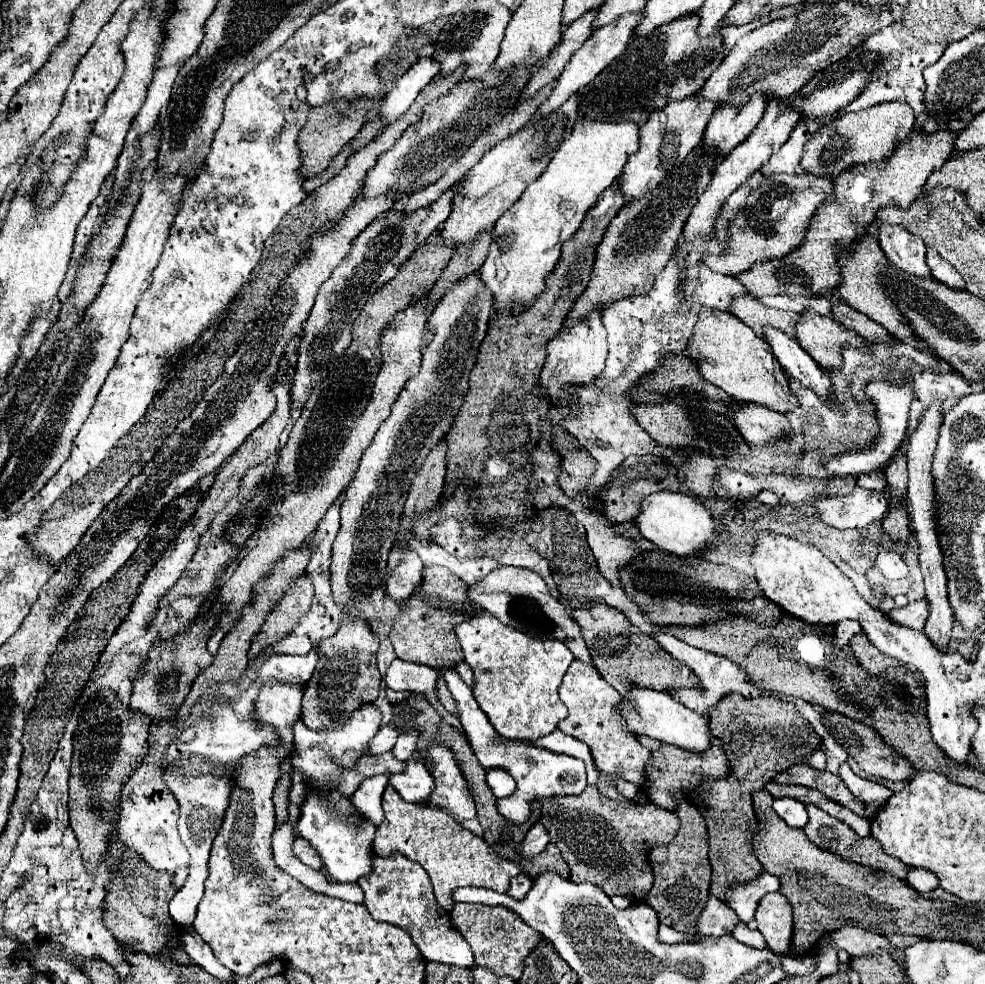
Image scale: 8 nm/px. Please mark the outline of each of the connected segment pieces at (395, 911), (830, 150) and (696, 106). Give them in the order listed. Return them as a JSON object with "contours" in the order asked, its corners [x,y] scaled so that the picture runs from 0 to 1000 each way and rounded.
{"contours":[[[[378,868],[378,886],[368,890],[363,898],[370,904],[370,921],[374,923],[376,931],[384,937],[394,937],[410,943],[432,976],[473,984],[481,980],[477,959],[469,953],[467,947],[461,945],[457,927],[443,919],[437,892],[426,878],[408,868],[396,868],[392,872]]],[[[895,104],[889,106],[885,110],[879,112],[871,112],[871,114],[861,114],[855,116],[847,122],[843,122],[841,126],[837,126],[818,146],[816,146],[816,159],[814,159],[814,171],[826,179],[835,179],[835,181],[847,181],[851,175],[867,169],[867,167],[879,167],[883,163],[899,163],[908,150],[928,132],[928,114],[920,104]]],[[[707,96],[694,102],[678,104],[674,110],[668,110],[660,116],[658,124],[652,126],[650,130],[650,152],[638,161],[629,181],[629,191],[634,195],[636,205],[648,203],[648,199],[654,199],[660,191],[666,191],[680,171],[692,167],[696,157],[711,146],[717,126],[725,112],[727,112],[725,104],[709,102]]]]}

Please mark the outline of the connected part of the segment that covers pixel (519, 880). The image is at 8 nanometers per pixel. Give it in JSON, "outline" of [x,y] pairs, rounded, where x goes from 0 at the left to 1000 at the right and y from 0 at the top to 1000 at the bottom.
{"outline":[[[526,888],[526,890],[522,890],[522,892],[518,894],[518,904],[516,904],[514,909],[520,911],[522,915],[530,915],[530,913],[536,909],[538,900],[540,900],[538,890],[536,890],[536,888]]]}

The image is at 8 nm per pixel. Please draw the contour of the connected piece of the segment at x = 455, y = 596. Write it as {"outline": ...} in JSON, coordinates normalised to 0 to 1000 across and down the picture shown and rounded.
{"outline":[[[432,575],[428,579],[428,593],[420,600],[420,606],[412,610],[408,620],[400,628],[400,638],[396,642],[402,667],[412,673],[432,675],[437,679],[451,681],[471,671],[465,648],[461,646],[461,636],[477,630],[489,618],[479,614],[473,606],[473,593],[453,579],[451,575]]]}

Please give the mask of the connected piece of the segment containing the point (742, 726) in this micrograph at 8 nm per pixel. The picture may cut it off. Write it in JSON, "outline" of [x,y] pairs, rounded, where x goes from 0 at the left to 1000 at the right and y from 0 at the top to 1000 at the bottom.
{"outline":[[[737,705],[727,720],[721,720],[719,740],[727,750],[733,752],[741,787],[731,793],[717,791],[709,799],[711,805],[701,805],[698,813],[709,821],[719,841],[719,872],[723,880],[721,909],[735,913],[743,898],[761,896],[774,886],[774,878],[763,866],[763,850],[770,841],[761,813],[763,805],[776,801],[790,785],[796,785],[804,776],[818,772],[818,768],[832,760],[835,752],[804,713],[784,707],[755,709],[749,705]]]}

